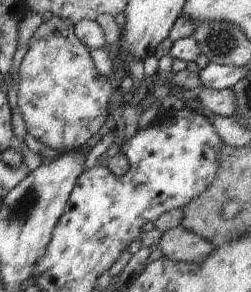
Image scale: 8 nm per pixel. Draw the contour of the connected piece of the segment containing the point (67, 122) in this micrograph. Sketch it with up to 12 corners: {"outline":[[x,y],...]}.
{"outline":[[55,16],[28,42],[17,106],[59,153],[110,123],[115,91]]}

